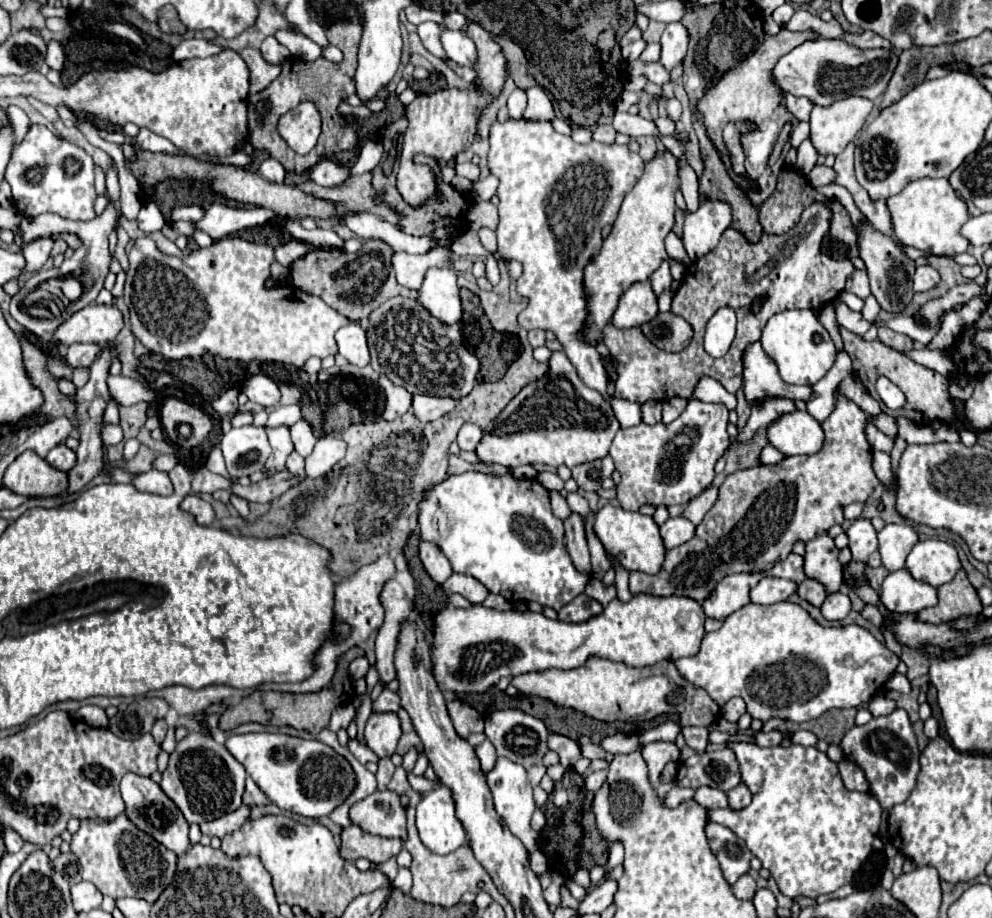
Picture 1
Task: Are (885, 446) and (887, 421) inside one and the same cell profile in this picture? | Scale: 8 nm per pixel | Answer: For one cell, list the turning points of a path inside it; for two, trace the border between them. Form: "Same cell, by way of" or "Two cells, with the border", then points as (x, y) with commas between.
Two cells, with the border (873, 417), (873, 423), (878, 430), (881, 430), (890, 438), (895, 438)

